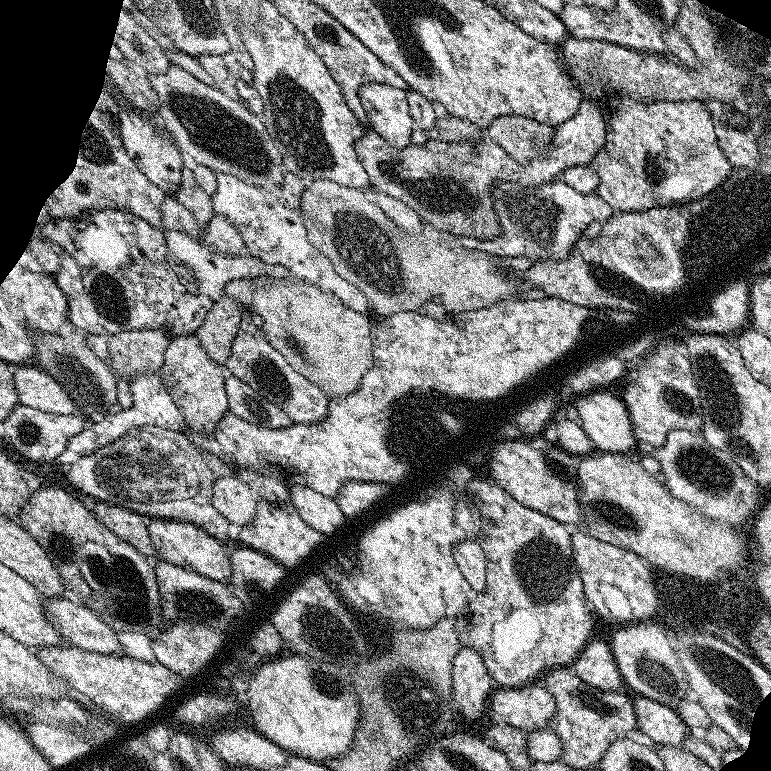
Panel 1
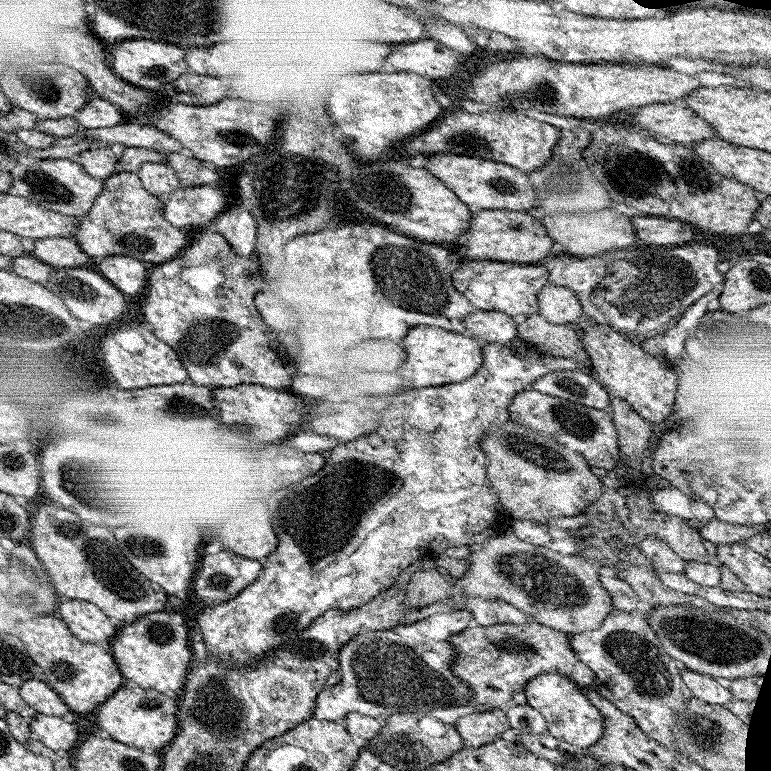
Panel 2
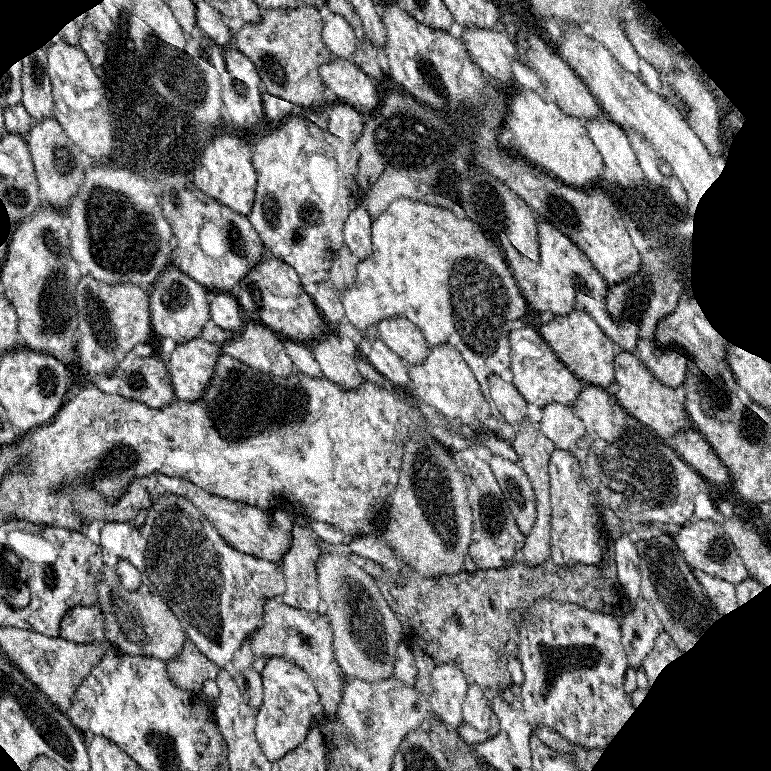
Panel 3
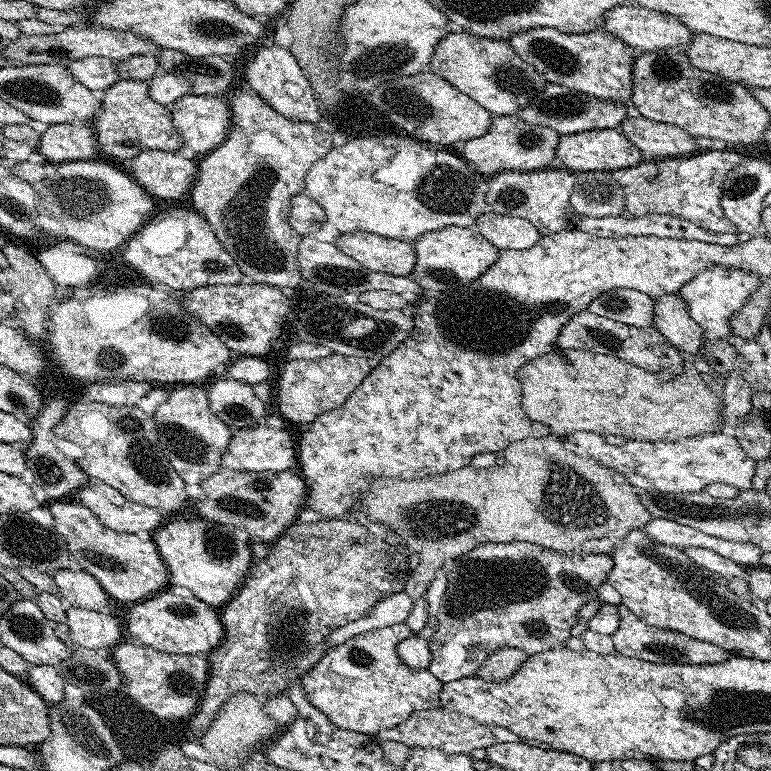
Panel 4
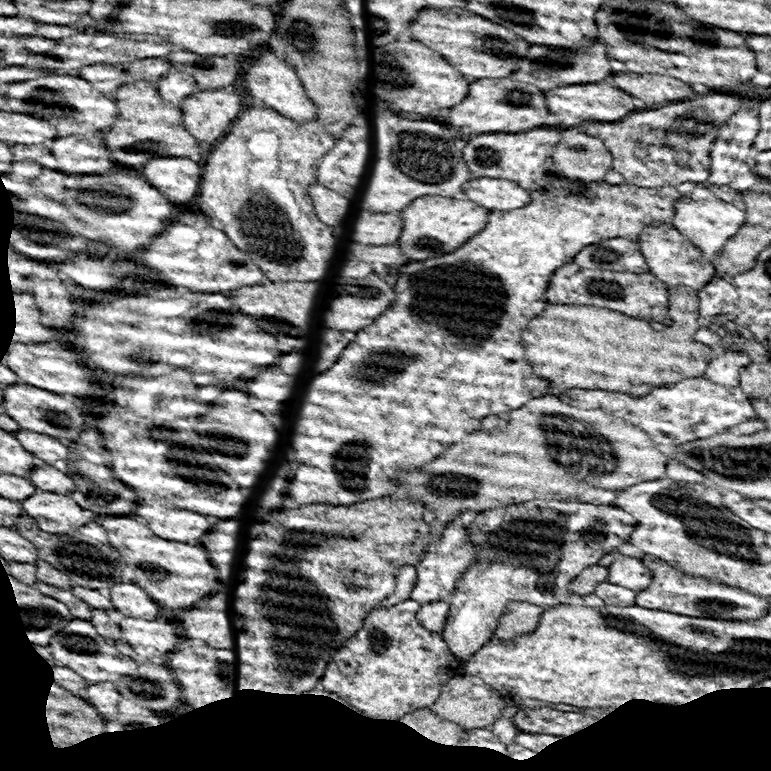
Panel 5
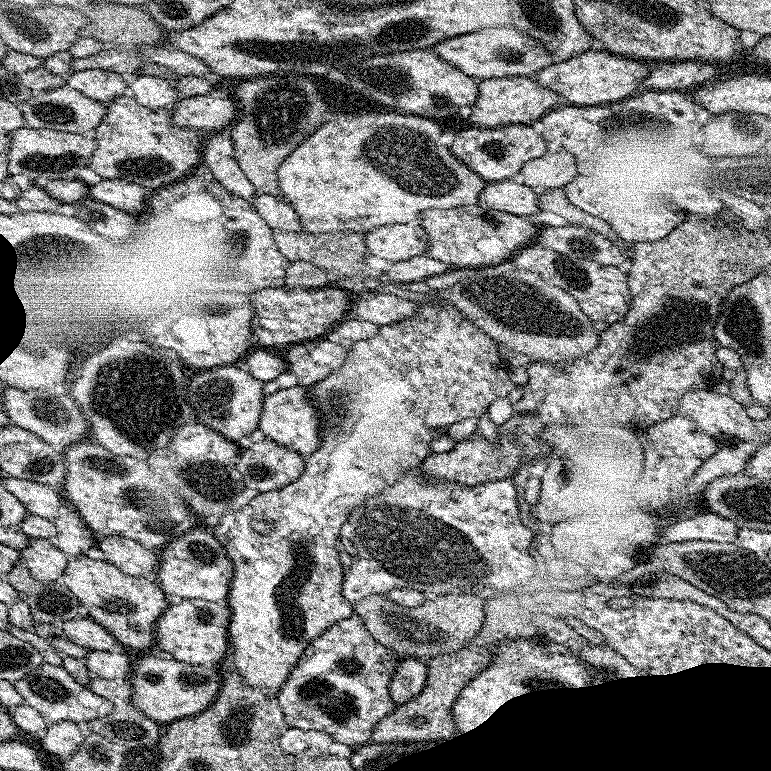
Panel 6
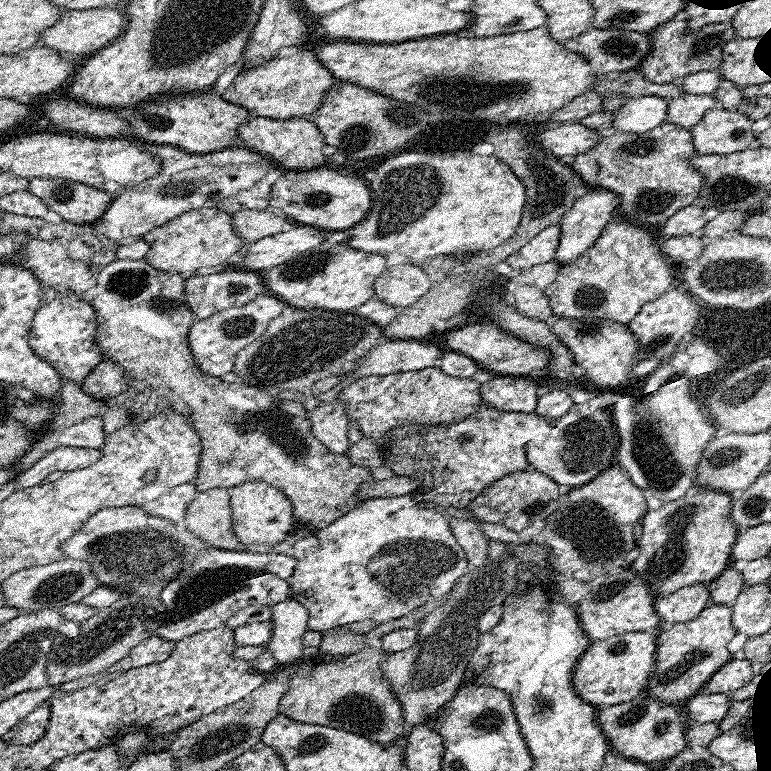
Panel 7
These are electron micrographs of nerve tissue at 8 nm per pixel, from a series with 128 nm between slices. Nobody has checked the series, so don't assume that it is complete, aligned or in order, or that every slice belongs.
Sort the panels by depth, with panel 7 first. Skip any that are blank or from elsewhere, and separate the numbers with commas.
7, 6, 3, 2, 1, 5, 4

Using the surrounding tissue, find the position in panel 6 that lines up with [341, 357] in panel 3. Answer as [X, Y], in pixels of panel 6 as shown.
[368, 305]

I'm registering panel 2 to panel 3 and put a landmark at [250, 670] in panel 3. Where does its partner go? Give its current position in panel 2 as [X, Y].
[506, 695]

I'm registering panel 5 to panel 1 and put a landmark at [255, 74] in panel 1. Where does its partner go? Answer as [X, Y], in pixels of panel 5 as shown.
[760, 536]

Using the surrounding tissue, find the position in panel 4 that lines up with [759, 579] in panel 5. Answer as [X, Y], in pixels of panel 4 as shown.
[727, 630]

